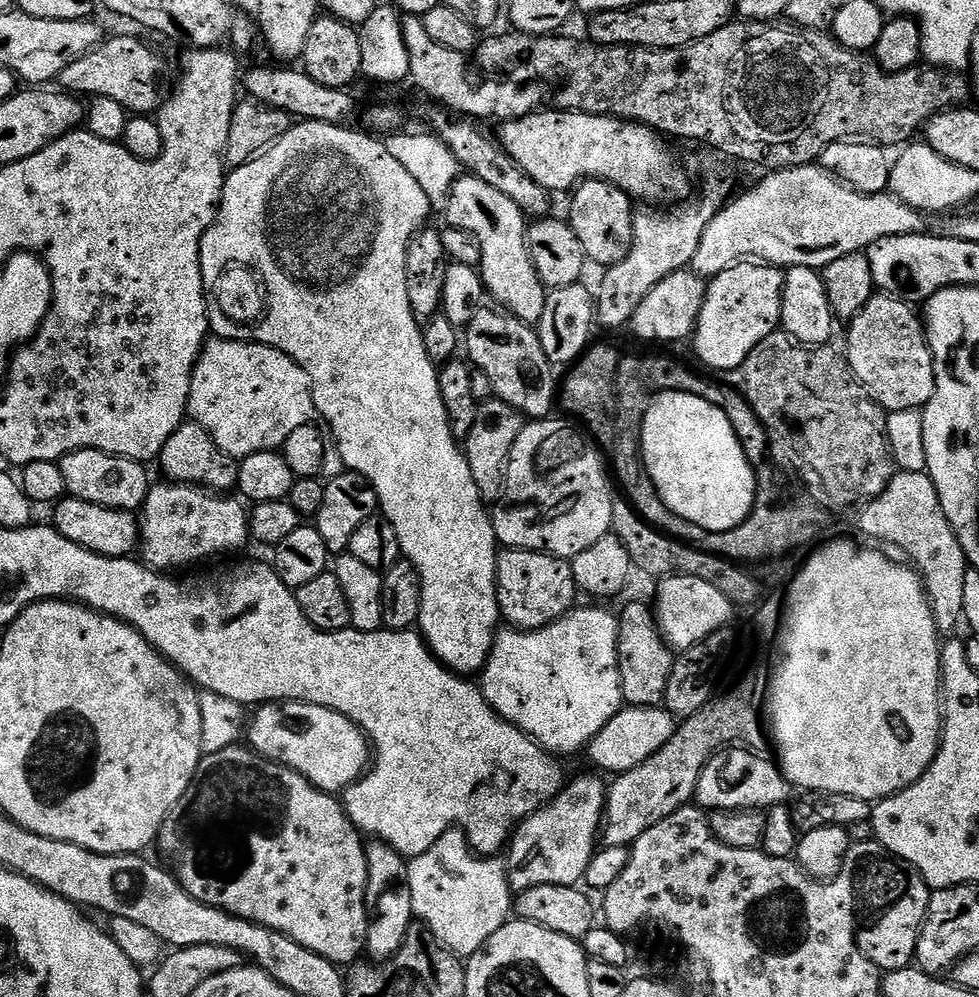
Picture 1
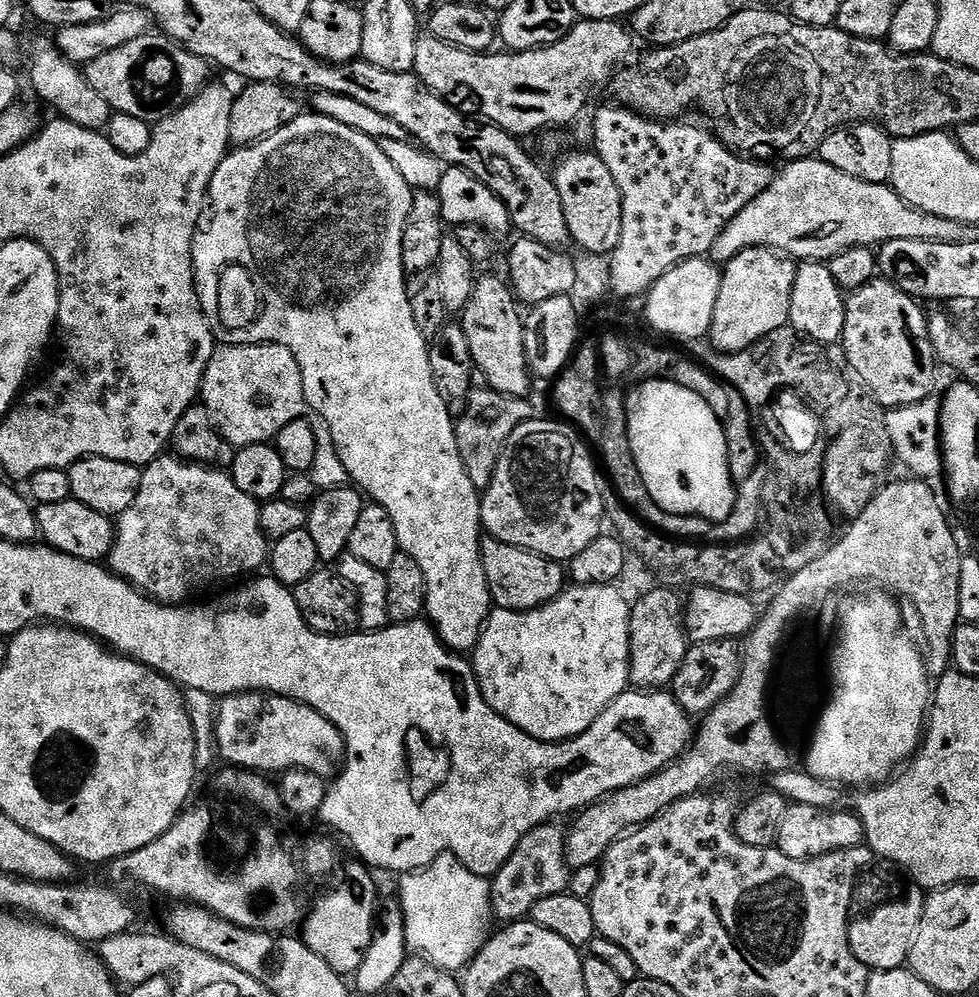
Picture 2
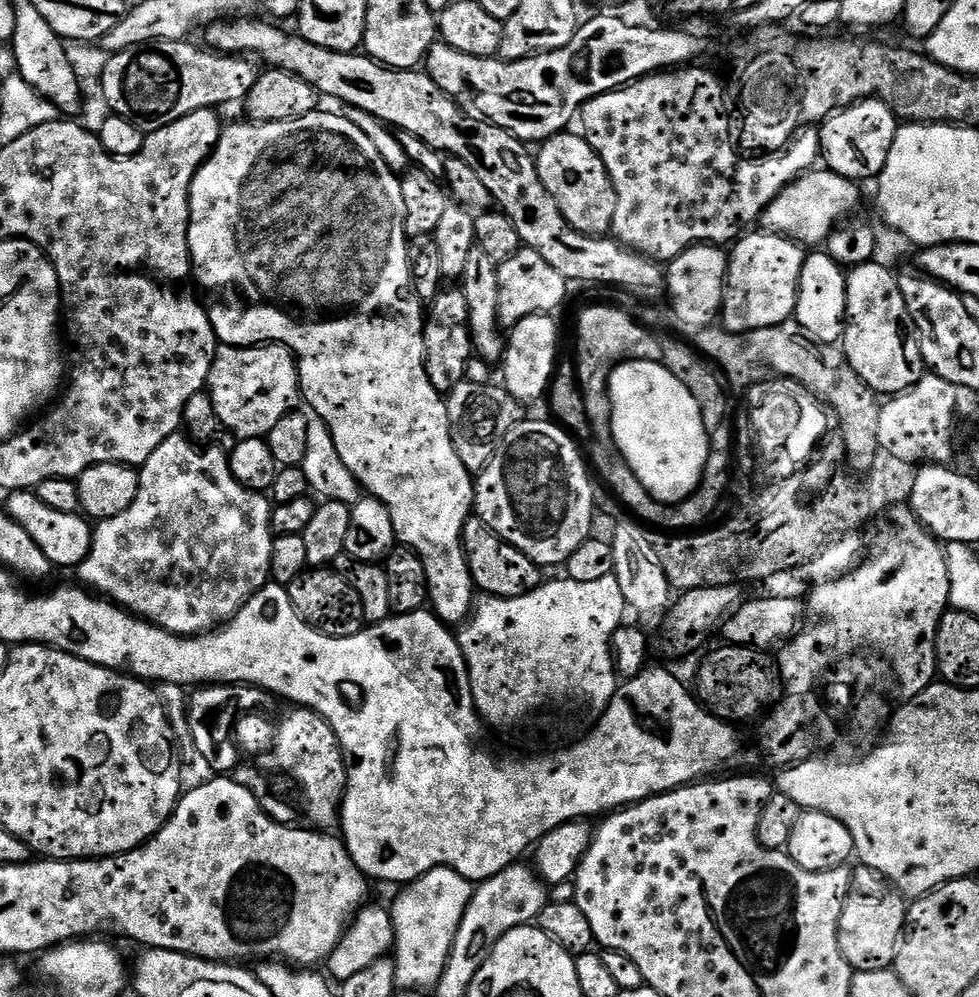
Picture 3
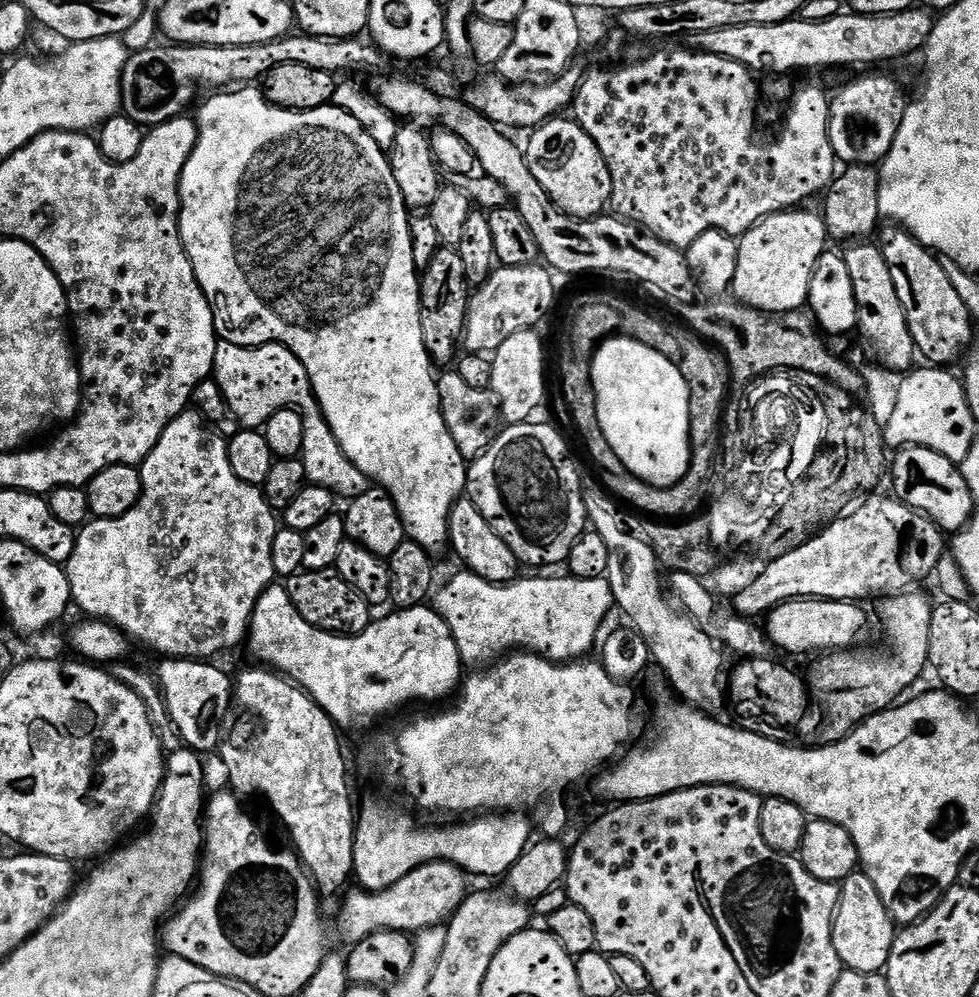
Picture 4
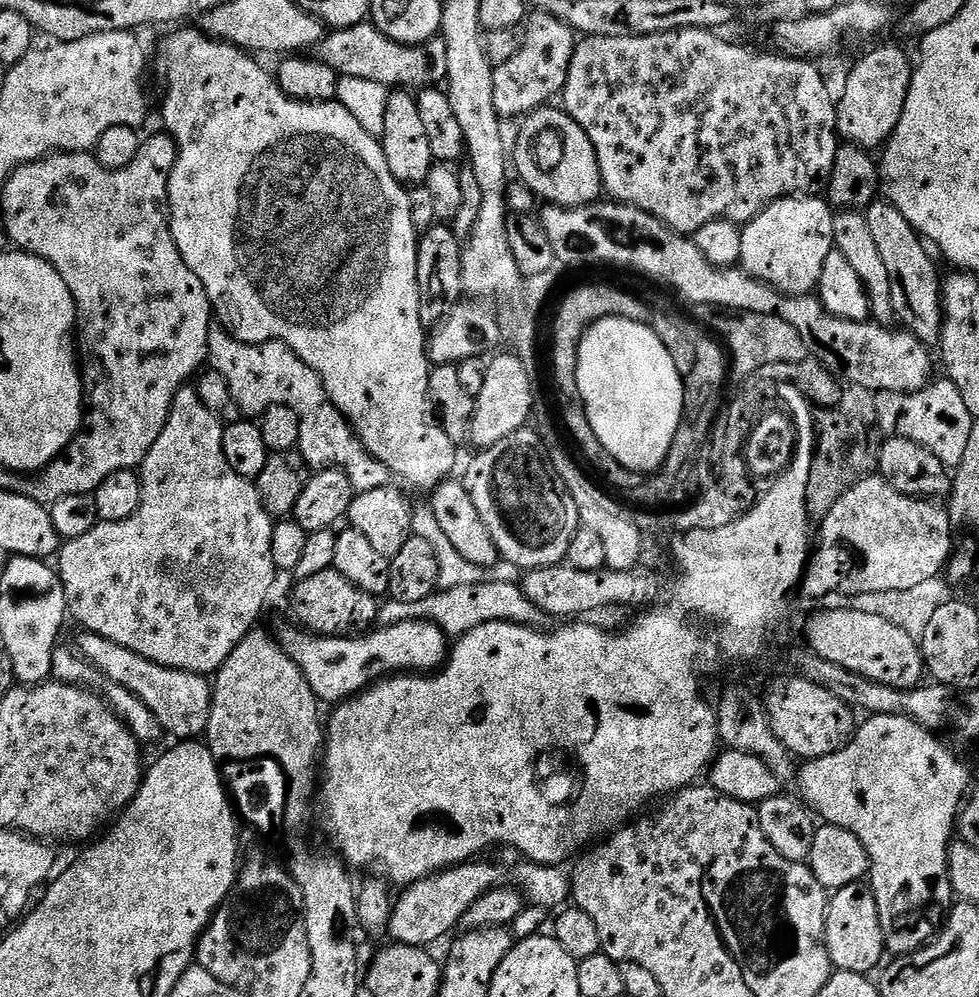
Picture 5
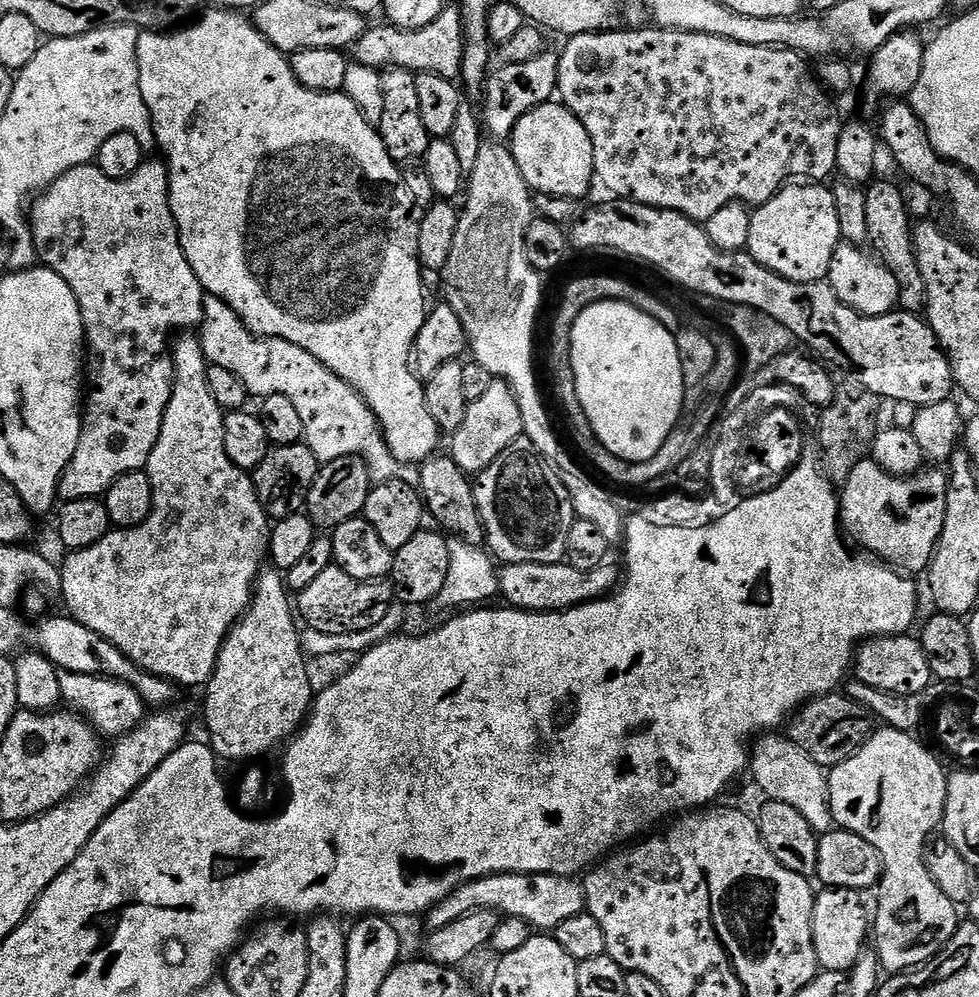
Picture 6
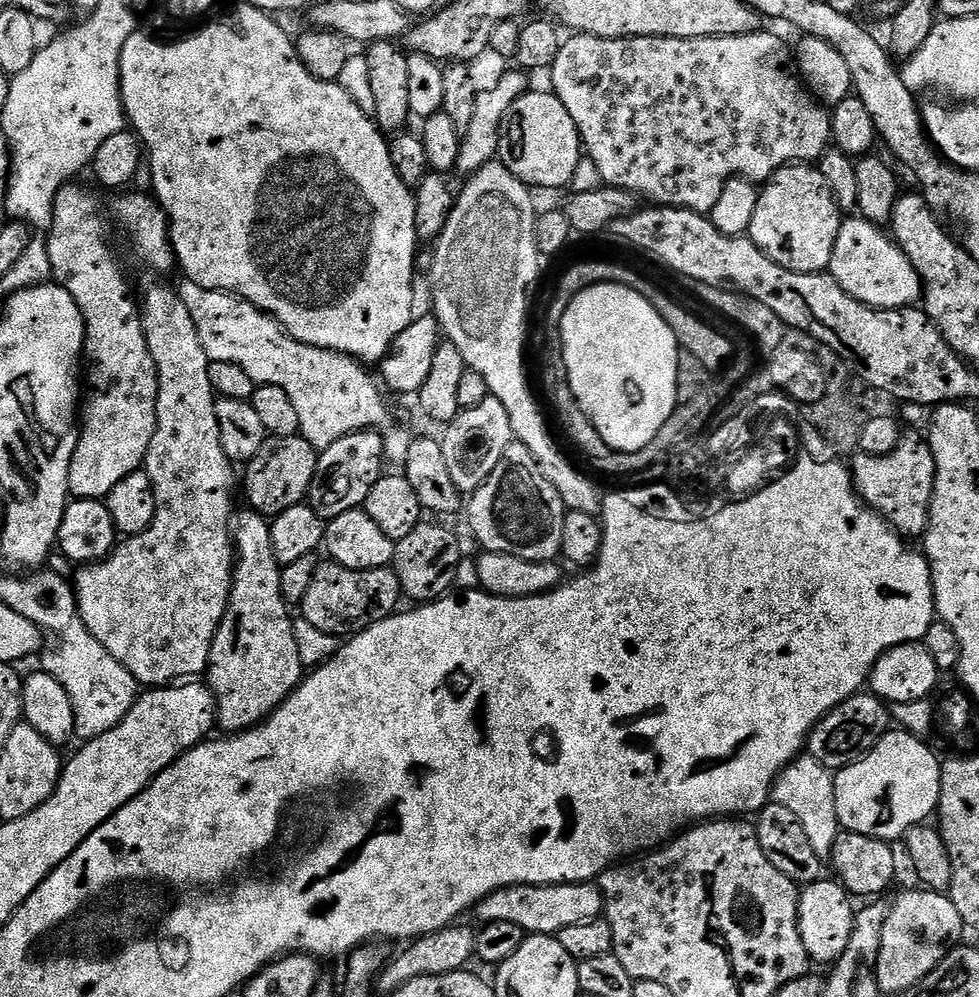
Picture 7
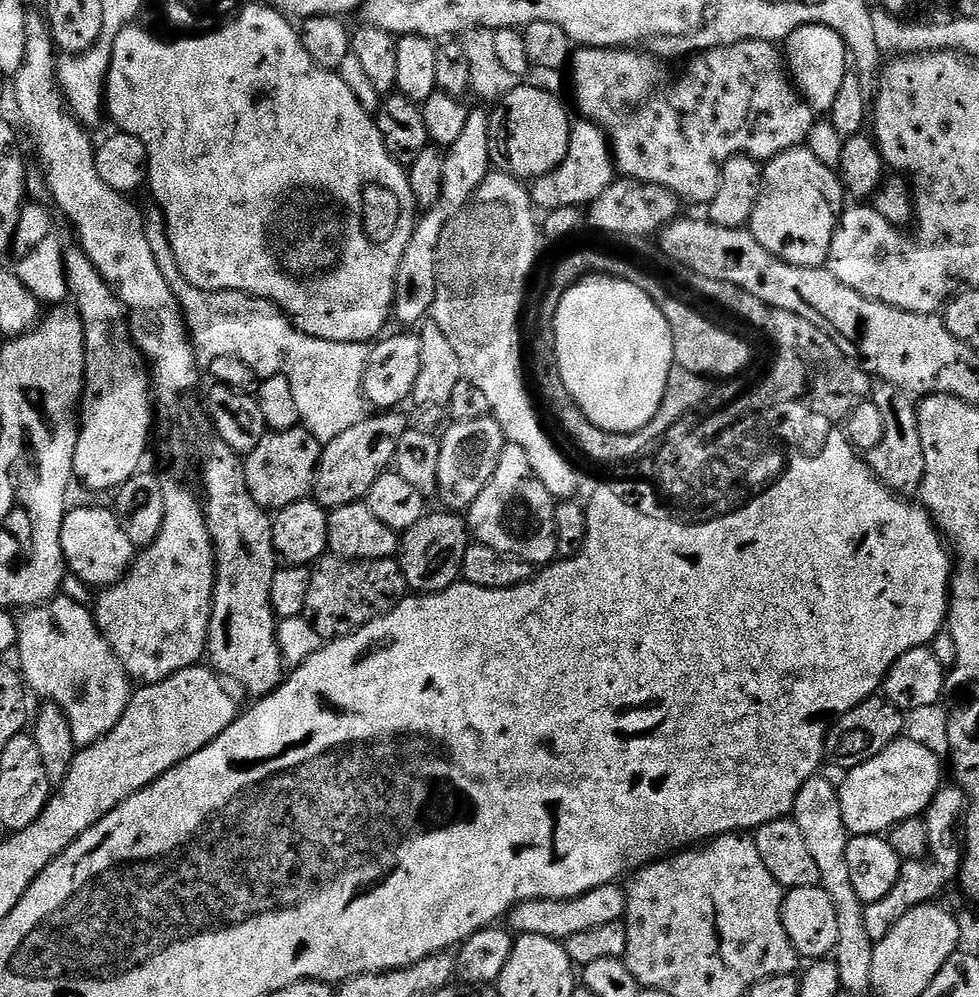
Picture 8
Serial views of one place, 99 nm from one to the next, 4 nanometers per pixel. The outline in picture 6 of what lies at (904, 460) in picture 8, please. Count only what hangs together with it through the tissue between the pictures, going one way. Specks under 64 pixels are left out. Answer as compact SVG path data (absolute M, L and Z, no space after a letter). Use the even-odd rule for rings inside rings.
M871 458L858 462L858 466L854 466L854 470L850 470L848 477L842 481L842 487L838 492L843 531L847 535L849 532L864 547L861 549L875 556L877 560L882 560L885 564L908 574L923 573L932 562L938 538L942 538L942 522L946 522L949 473L945 469L943 472L940 468L943 467L928 466L915 476L892 476Z

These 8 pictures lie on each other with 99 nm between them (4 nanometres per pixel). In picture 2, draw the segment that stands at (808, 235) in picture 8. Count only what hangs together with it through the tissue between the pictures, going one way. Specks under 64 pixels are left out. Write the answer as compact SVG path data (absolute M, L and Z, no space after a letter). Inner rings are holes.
M747 248L723 265L714 318L708 331L711 347L721 354L741 352L788 324L797 261L770 248Z

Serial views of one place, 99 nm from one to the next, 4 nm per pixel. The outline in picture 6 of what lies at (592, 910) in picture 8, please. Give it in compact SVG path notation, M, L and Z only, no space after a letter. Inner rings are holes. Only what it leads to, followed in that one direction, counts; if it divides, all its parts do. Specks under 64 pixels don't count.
M503 872L463 884L442 903L435 904L426 914L426 920L429 924L427 927L435 930L450 926L450 922L458 922L458 918L474 910L489 908L492 912L500 913L501 917L522 918L522 922L526 922L533 930L555 930L561 922L566 922L566 918L574 918L574 914L585 912L585 902L584 885L576 876Z

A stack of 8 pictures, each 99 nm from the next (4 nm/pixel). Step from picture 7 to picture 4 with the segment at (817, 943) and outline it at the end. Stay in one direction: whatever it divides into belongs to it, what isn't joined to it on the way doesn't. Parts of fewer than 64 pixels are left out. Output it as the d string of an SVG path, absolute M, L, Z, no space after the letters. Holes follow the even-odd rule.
M857 870L840 884L840 904L832 923L834 950L838 950L841 965L849 972L883 973L888 967L890 950L896 941L898 928L886 910L874 882L867 872Z

